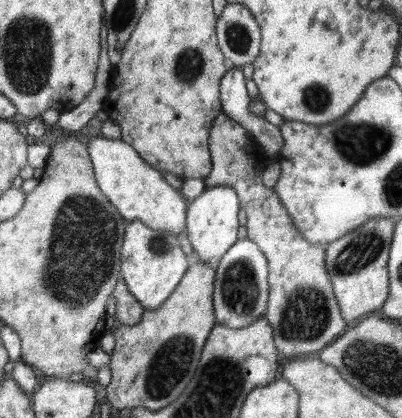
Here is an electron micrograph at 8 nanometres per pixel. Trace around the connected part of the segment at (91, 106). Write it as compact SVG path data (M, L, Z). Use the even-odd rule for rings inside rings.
M103 47L99 52L99 63L94 87L89 94L75 108L60 113L59 127L63 131L59 137L69 137L71 133L81 131L95 114L103 109L111 89L111 64L107 58L107 51Z

